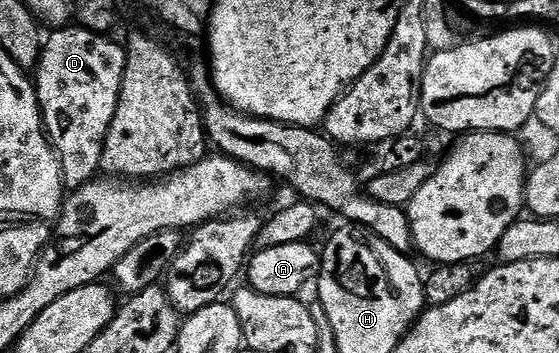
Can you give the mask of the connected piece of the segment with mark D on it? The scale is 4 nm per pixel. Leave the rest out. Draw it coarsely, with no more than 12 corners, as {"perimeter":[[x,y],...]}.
{"perimeter":[[85,27],[46,37],[39,108],[64,189],[100,171],[122,43]]}

